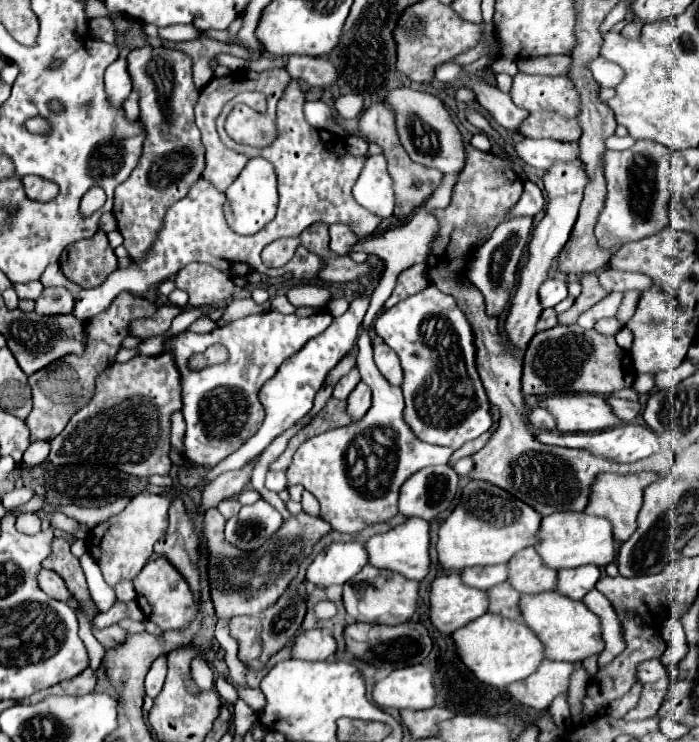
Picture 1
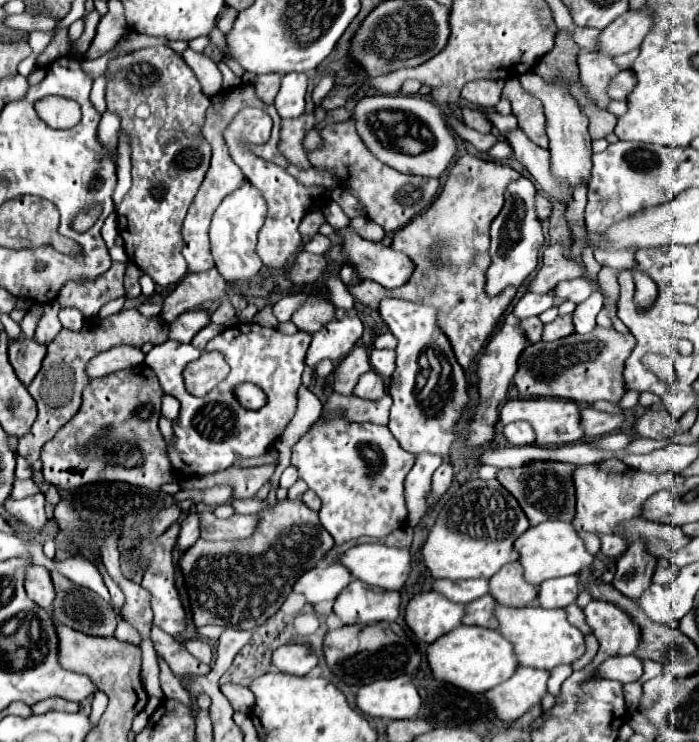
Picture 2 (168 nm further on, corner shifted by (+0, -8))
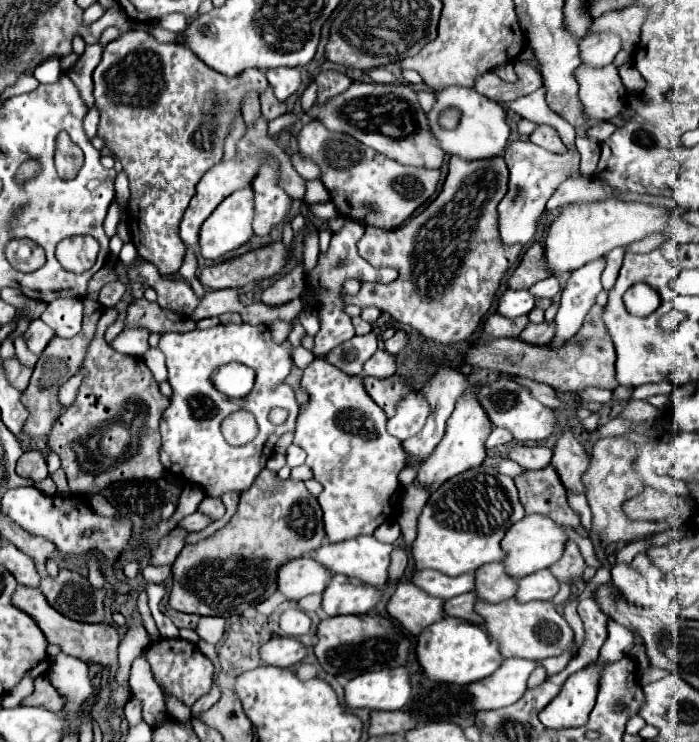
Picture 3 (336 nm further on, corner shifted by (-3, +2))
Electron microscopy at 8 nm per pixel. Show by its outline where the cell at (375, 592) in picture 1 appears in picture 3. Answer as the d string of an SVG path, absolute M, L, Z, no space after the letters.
M333 576L327 584L321 600L321 608L327 616L341 614L367 614L375 610L375 604L381 598L381 590L361 580L347 576Z

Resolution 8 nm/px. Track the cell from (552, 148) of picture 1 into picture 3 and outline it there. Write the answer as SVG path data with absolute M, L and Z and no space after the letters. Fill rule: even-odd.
M453 86L453 88L441 88L441 92L433 92L435 94L435 106L427 112L427 120L429 120L429 128L433 132L433 138L437 140L437 144L441 146L441 150L449 156L459 156L463 160L481 160L481 158L493 158L493 156L501 156L507 140L509 140L509 124L507 120L507 110L489 100L487 96L481 96L479 92L475 92L473 88L461 88L461 86ZM447 106L455 106L463 112L461 122L455 130L443 130L437 124L439 112L445 110Z

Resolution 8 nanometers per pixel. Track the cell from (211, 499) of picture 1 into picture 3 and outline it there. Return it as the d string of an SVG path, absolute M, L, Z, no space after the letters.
M175 528L173 532L169 532L169 536L163 536L157 544L157 548L153 548L153 556L151 556L151 566L165 566L165 564L173 564L177 554L181 552L181 548L185 546L183 538L185 538L185 530L183 528Z

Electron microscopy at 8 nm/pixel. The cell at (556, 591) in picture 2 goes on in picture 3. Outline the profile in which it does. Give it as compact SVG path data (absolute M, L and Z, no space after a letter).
M549 570L535 572L533 576L525 576L517 580L517 602L531 602L531 600L551 600L559 590L557 578Z

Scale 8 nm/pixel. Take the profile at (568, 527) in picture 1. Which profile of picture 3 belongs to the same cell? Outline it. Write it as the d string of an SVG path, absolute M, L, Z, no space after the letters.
M539 514L525 516L525 518L521 518L519 524L513 524L513 528L509 528L509 532L505 532L505 536L501 540L501 548L505 548L505 560L503 560L505 570L509 570L509 576L519 580L537 570L549 568L553 562L557 562L561 558L563 546L567 540L569 540L567 534L551 518L539 516Z

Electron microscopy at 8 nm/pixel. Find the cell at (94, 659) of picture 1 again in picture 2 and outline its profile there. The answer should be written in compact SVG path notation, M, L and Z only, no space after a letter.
M96 690L94 692L94 700L92 700L92 714L90 714L92 726L96 726L96 722L100 720L102 712L106 710L106 704L108 704L108 696L102 690Z

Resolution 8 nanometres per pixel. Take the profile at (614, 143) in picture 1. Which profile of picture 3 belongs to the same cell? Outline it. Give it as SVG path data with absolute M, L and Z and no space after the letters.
M581 132L575 138L575 146L581 154L581 174L593 174L599 160L599 144L585 138Z

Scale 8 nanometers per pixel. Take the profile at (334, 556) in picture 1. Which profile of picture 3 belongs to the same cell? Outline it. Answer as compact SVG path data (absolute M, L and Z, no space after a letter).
M305 556L289 560L289 564L283 564L277 570L277 590L287 600L301 600L303 596L313 592L321 594L329 578L331 578L329 570L325 570L319 562Z

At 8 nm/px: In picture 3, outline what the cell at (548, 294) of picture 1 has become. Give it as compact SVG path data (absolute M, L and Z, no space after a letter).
M505 290L497 302L497 314L517 318L529 314L535 306L535 298L527 290Z

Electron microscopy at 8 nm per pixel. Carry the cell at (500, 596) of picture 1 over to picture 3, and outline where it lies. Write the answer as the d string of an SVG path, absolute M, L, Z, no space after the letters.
M465 592L457 598L449 598L443 602L443 608L445 608L445 614L447 616L453 616L453 618L459 618L459 620L465 620L465 622L471 622L471 624L481 624L481 616L473 610L477 602L477 596L475 592Z

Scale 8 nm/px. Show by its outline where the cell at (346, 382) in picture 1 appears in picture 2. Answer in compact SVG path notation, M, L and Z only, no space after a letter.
M356 346L346 358L340 360L338 368L334 370L334 392L338 394L352 394L352 388L356 386L358 378L368 372L372 366L368 362L368 354L362 346Z

